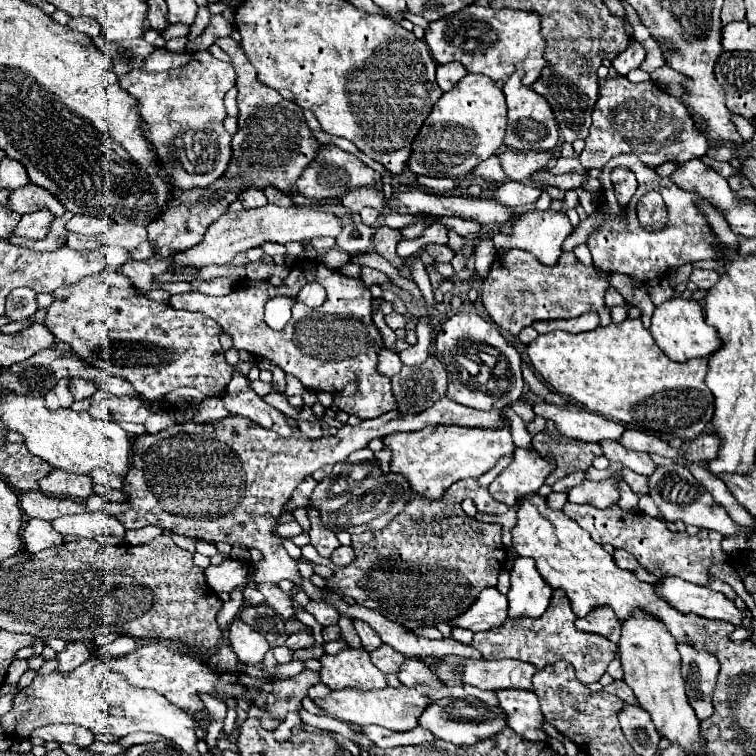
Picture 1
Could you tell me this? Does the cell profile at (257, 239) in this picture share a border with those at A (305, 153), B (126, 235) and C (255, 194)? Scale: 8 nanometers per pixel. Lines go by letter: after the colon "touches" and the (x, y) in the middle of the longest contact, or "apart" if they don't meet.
A: touches (203, 235)
B: apart
C: touches (255, 207)

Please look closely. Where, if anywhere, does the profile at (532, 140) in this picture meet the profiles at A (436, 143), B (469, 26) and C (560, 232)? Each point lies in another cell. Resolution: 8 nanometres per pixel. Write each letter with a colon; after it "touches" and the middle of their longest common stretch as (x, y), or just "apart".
A: touches (507, 114)
B: touches (514, 72)
C: apart

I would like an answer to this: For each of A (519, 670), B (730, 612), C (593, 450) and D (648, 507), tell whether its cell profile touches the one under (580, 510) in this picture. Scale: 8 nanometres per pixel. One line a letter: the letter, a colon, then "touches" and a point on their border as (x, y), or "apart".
A: apart
B: touches (685, 580)
C: apart
D: touches (650, 515)

